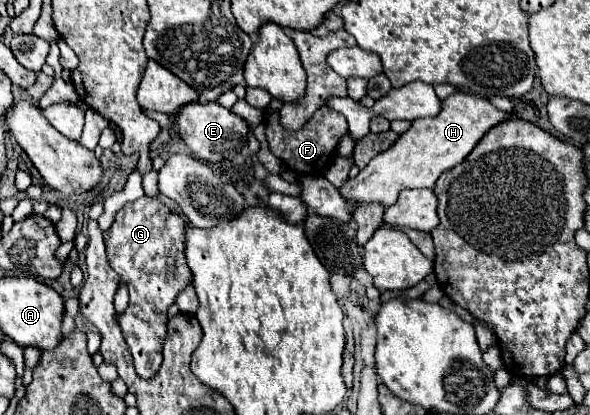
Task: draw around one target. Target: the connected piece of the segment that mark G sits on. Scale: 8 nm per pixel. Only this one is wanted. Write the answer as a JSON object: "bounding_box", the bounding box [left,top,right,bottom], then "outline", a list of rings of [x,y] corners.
{"bounding_box":[103,196,191,380],"outline":[[[143,196],[135,202],[125,204],[117,212],[113,226],[103,234],[109,266],[119,274],[121,282],[127,284],[127,290],[129,290],[129,306],[123,314],[117,314],[117,324],[133,356],[135,372],[145,380],[153,378],[153,374],[157,374],[163,362],[161,350],[163,350],[163,340],[167,336],[167,320],[169,320],[167,310],[171,304],[175,304],[175,298],[179,296],[179,292],[183,292],[185,286],[191,284],[191,270],[185,260],[185,230],[187,230],[187,224],[183,216],[169,210],[169,206],[165,206],[161,200]]]}

